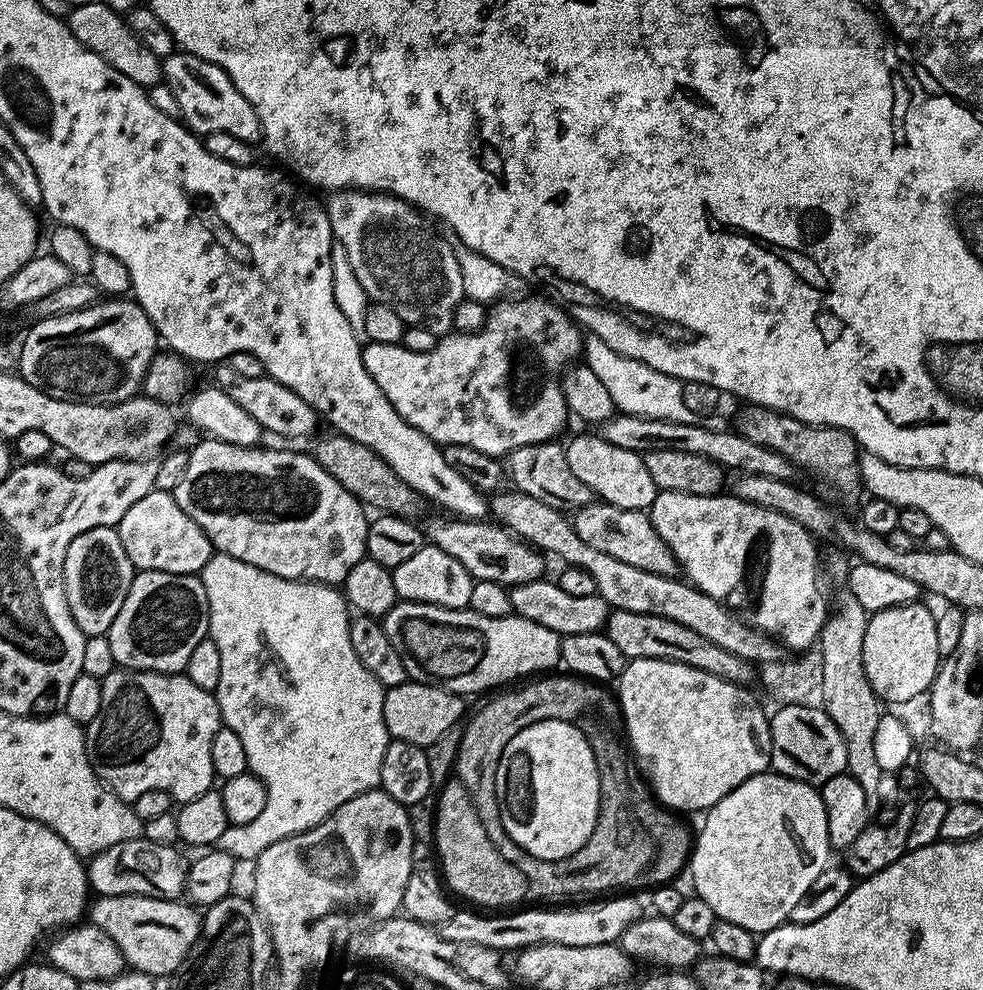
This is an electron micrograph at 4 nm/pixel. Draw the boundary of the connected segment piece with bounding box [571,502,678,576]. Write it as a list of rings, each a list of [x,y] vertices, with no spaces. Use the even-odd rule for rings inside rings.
[[[593,502],[575,509],[571,521],[578,538],[582,538],[586,546],[594,546],[594,550],[602,550],[602,554],[610,554],[610,558],[618,558],[618,562],[638,566],[638,570],[646,570],[650,574],[677,575],[678,565],[674,554],[670,546],[662,542],[658,530],[654,530],[652,517],[647,511],[622,510],[613,504]]]

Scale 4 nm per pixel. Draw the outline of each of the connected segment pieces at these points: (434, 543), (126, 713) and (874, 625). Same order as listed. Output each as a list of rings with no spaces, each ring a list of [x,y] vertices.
[[[448,514],[439,515],[430,517],[425,524],[422,524],[427,543],[433,548],[450,554],[450,558],[458,558],[458,562],[466,566],[473,581],[485,580],[511,586],[539,580],[545,575],[545,557],[509,532],[507,527],[496,522],[488,524],[487,519],[466,520],[453,518]]]
[[[117,667],[111,674],[103,677],[102,680],[102,710],[98,710],[98,718],[86,726],[84,733],[84,745],[90,766],[95,770],[97,776],[112,789],[115,796],[120,796],[123,800],[134,801],[138,794],[146,794],[146,790],[162,790],[172,796],[173,801],[183,802],[198,798],[198,794],[206,794],[213,787],[214,773],[212,771],[212,759],[210,758],[210,746],[214,746],[214,734],[222,726],[220,719],[220,707],[216,701],[215,695],[202,686],[194,686],[190,682],[187,674],[173,674],[171,672],[138,672],[131,668]]]
[[[924,602],[899,604],[868,616],[866,638],[862,638],[862,666],[873,694],[885,705],[908,704],[931,689],[942,663],[936,619]]]

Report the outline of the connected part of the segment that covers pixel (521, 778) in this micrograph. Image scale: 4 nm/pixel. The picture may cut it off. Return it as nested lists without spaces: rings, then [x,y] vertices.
[[[546,720],[526,726],[502,750],[503,761],[497,772],[497,800],[506,834],[534,858],[554,860],[566,858],[578,850],[580,840],[588,837],[599,800],[599,774],[592,744],[583,727],[567,720]]]

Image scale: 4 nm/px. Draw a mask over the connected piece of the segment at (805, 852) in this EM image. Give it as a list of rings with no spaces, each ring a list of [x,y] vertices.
[[[771,770],[762,772],[760,775],[751,776],[749,780],[742,782],[733,792],[726,794],[726,798],[722,798],[714,807],[707,809],[704,818],[704,825],[700,828],[700,836],[698,832],[690,853],[690,872],[692,868],[692,884],[696,887],[693,888],[695,895],[704,900],[706,906],[710,906],[710,910],[714,910],[717,918],[742,926],[753,934],[768,932],[772,928],[777,928],[780,924],[785,923],[791,917],[794,906],[798,906],[802,894],[806,894],[806,890],[810,890],[814,878],[818,878],[818,874],[822,874],[825,868],[829,867],[828,855],[830,855],[830,849],[828,847],[828,827],[826,826],[826,806],[819,791],[813,785],[779,776],[778,773]]]

